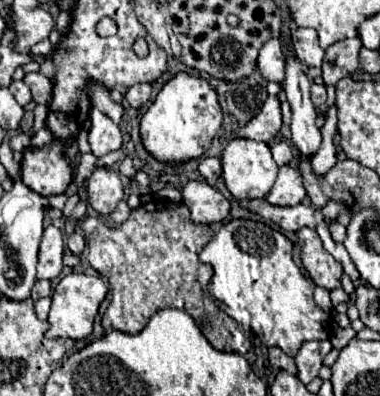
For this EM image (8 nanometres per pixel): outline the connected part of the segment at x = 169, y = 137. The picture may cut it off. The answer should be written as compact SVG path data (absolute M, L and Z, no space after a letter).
M177 71L157 93L153 105L141 117L141 141L145 149L159 161L179 163L193 157L201 157L215 133L221 127L221 105L215 87L193 73Z

